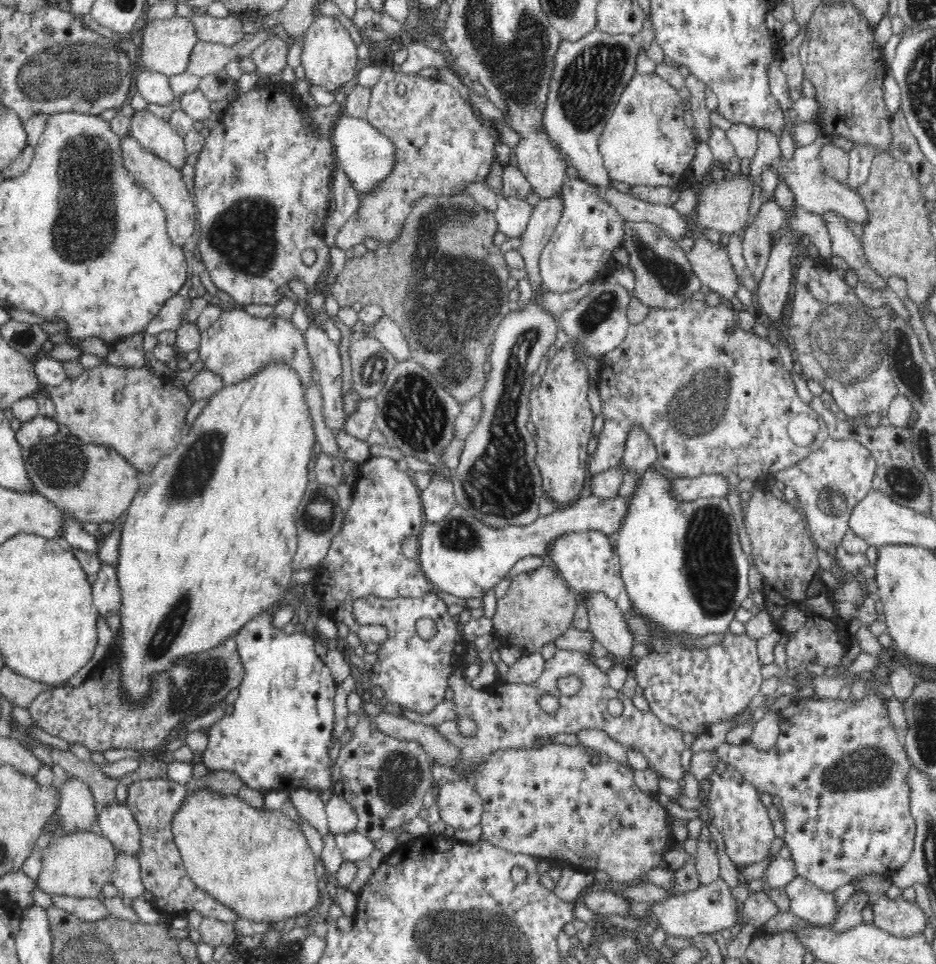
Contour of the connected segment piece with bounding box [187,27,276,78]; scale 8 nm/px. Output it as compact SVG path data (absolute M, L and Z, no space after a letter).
M274 27L260 29L256 34L245 34L240 42L232 44L232 46L199 41L192 48L187 71L200 78L208 76L208 74L218 75L221 71L224 71L224 66L228 62L232 62L232 60L242 55L250 55L250 52L270 35L276 37L273 29Z

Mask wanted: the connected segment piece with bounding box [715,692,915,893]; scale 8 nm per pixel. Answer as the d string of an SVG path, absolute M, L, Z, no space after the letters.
M868 692L868 698L862 700L856 708L847 700L812 699L800 700L800 702L790 702L786 709L780 712L780 734L776 744L770 750L760 750L750 742L744 742L739 745L729 744L726 741L718 748L715 753L720 761L727 762L734 766L750 783L758 789L759 793L769 792L772 796L780 796L780 802L784 806L785 835L783 839L791 852L791 859L794 861L797 874L800 877L808 879L824 892L834 892L844 884L854 882L854 878L864 876L864 874L880 874L890 876L900 868L909 858L913 851L913 842L915 840L915 822L909 807L909 776L910 776L910 758L907 752L904 752L904 743L898 742L896 729L892 726L886 706L882 704L878 692L872 694Z

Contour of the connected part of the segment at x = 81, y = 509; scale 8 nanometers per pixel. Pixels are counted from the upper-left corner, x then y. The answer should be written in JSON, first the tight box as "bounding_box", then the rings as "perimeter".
{"bounding_box":[26,434,139,522],"perimeter":[[[56,434],[42,437],[30,449],[26,458],[26,475],[34,483],[34,490],[51,500],[60,509],[70,511],[82,522],[115,522],[124,517],[127,508],[139,489],[138,470],[121,453],[104,444],[86,444],[70,434]]]}

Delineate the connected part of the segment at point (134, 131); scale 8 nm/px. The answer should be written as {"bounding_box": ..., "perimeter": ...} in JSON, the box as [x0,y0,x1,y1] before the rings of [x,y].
{"bounding_box":[128,108,186,170],"perimeter":[[[147,108],[135,111],[131,116],[128,136],[134,137],[142,148],[166,160],[176,170],[182,170],[186,164],[185,142],[169,122],[158,118]]]}

